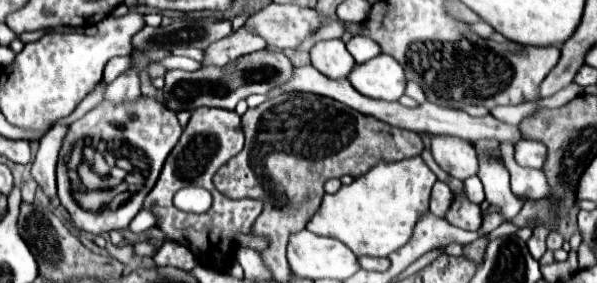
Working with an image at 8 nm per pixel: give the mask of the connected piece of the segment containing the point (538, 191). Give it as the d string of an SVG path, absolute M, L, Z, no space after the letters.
M511 143L500 144L500 154L505 168L511 174L513 194L525 194L529 200L541 200L551 196L551 186L545 180L543 170L521 168L514 159L514 146Z

